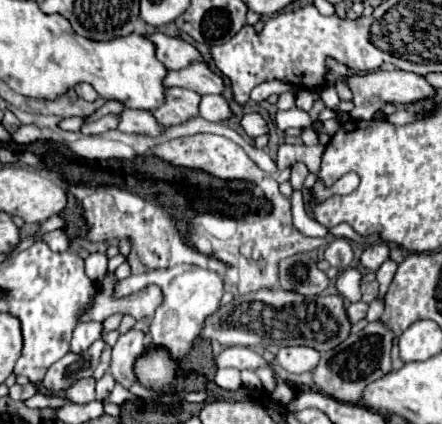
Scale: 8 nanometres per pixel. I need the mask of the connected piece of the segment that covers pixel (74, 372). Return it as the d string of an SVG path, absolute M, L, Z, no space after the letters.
M96 341L90 345L88 351L80 353L80 355L74 355L74 353L64 355L60 361L56 361L48 369L46 377L42 379L42 387L50 395L66 393L66 389L70 385L74 385L74 381L90 377L94 373L102 349L104 349L104 341Z

